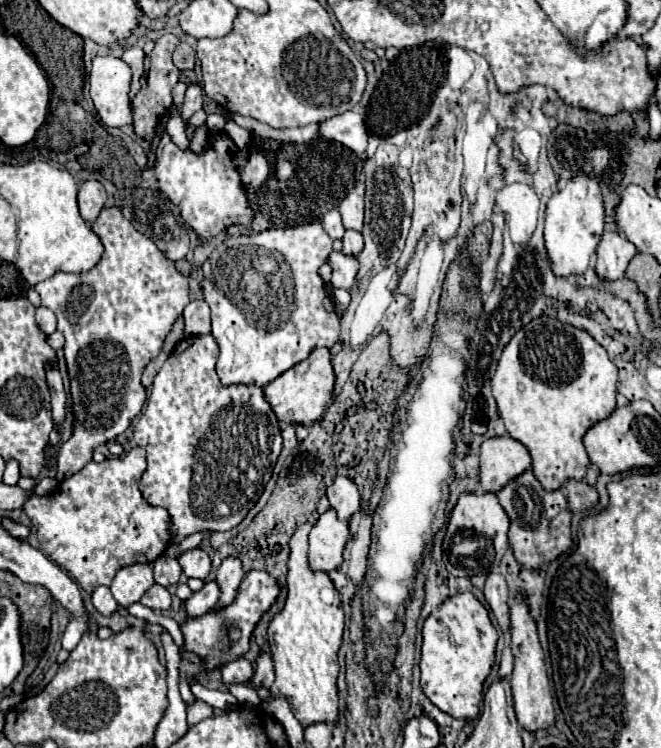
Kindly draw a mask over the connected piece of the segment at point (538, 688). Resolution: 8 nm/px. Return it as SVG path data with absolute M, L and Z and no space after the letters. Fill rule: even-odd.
M516 596L510 602L510 634L512 634L512 654L514 654L514 670L510 676L512 682L512 694L514 694L514 710L520 726L528 732L546 730L554 724L554 706L552 706L552 694L550 694L550 682L546 674L544 664L544 650L538 642L536 634L536 622L532 620L528 606L522 596Z

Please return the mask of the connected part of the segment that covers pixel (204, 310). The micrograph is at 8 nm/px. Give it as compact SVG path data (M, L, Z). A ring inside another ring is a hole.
M190 300L184 308L186 336L200 336L210 332L210 308L204 300Z

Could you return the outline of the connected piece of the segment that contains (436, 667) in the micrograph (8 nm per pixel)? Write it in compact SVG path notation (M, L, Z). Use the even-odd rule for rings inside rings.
M470 592L452 596L426 618L422 638L420 684L424 694L452 718L474 720L480 712L482 684L492 670L498 640L498 634L488 618L488 610Z

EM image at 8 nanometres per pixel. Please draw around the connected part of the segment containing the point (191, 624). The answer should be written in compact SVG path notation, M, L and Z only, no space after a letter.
M250 570L244 576L232 604L224 608L214 608L200 618L186 618L186 622L180 626L184 636L184 650L196 654L202 660L206 672L214 668L222 668L228 662L242 658L250 648L250 638L256 624L276 602L278 594L280 594L280 586L272 574L268 574L266 570Z

